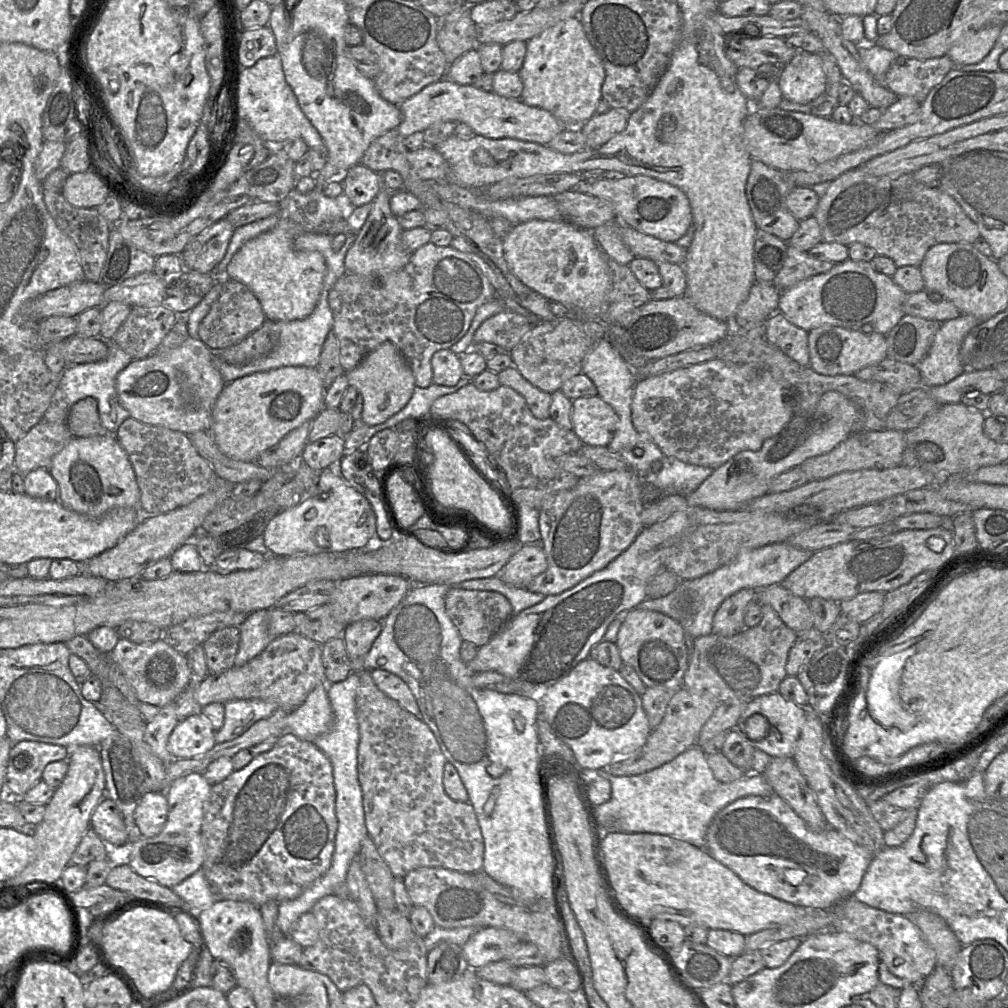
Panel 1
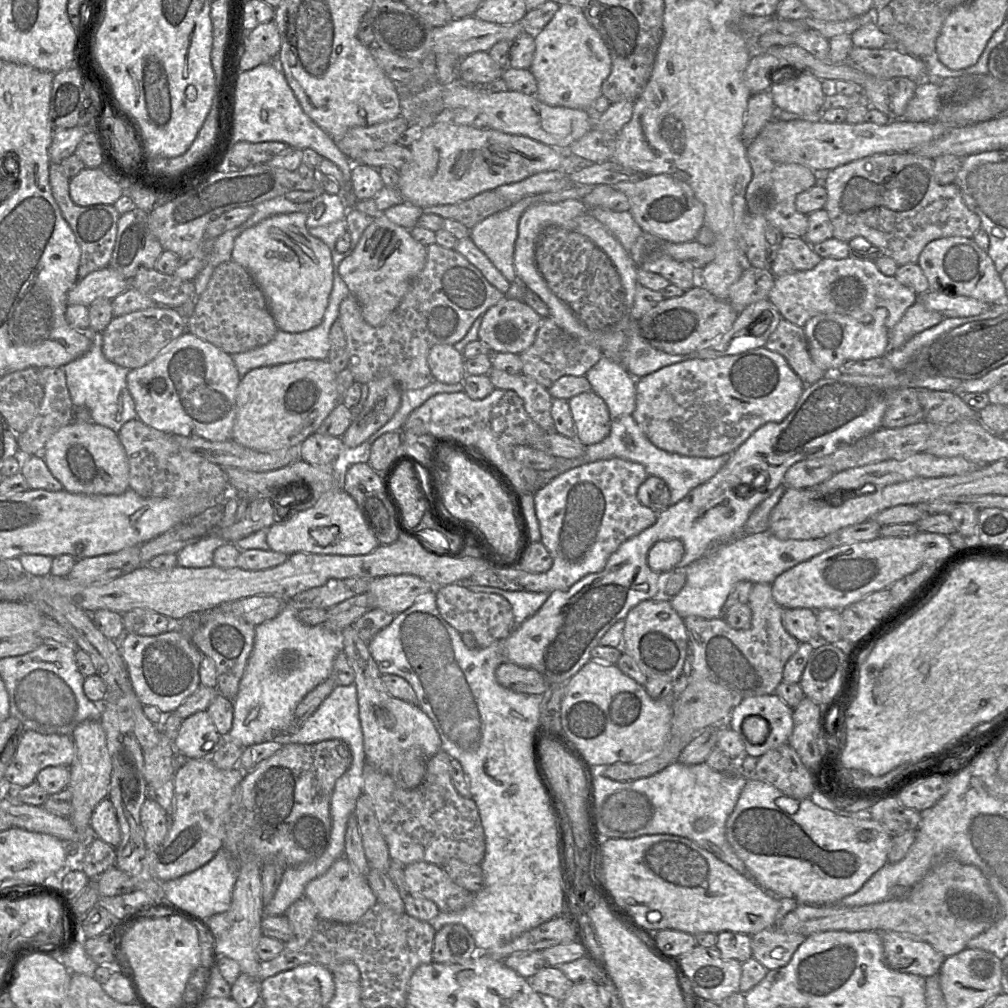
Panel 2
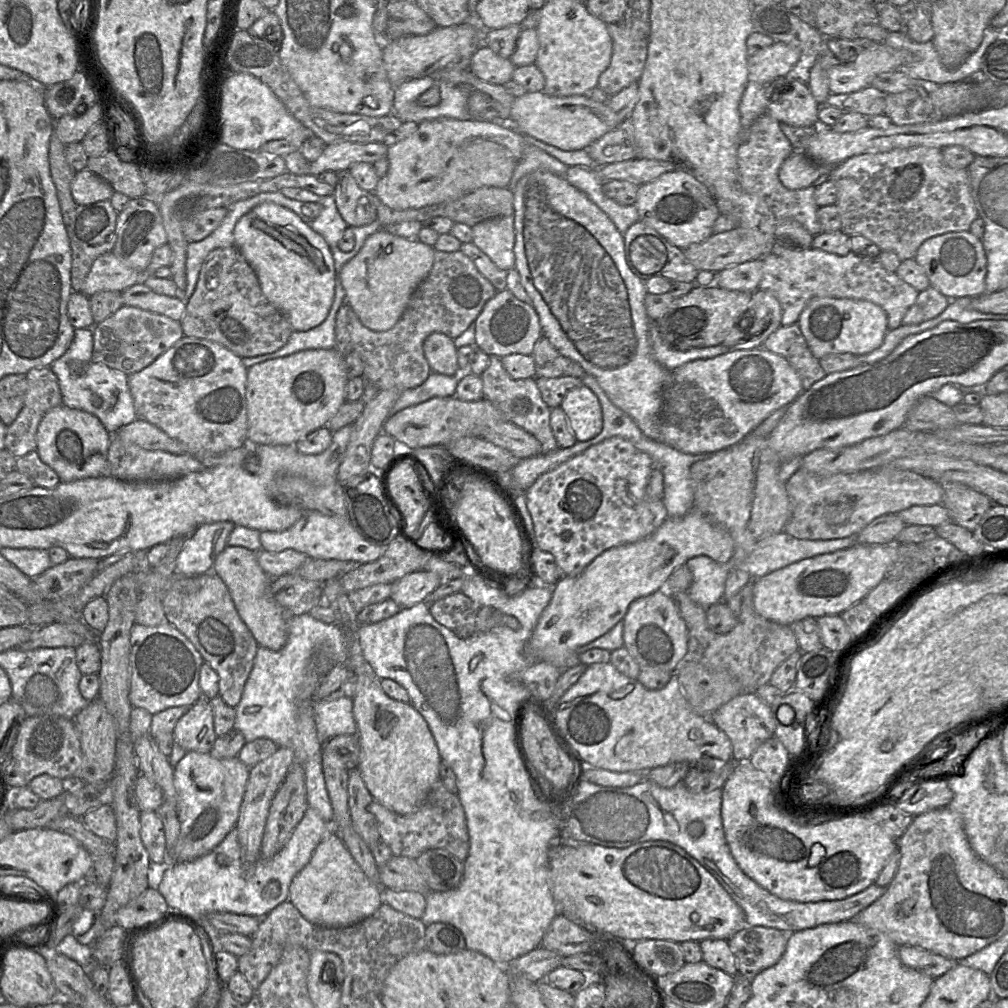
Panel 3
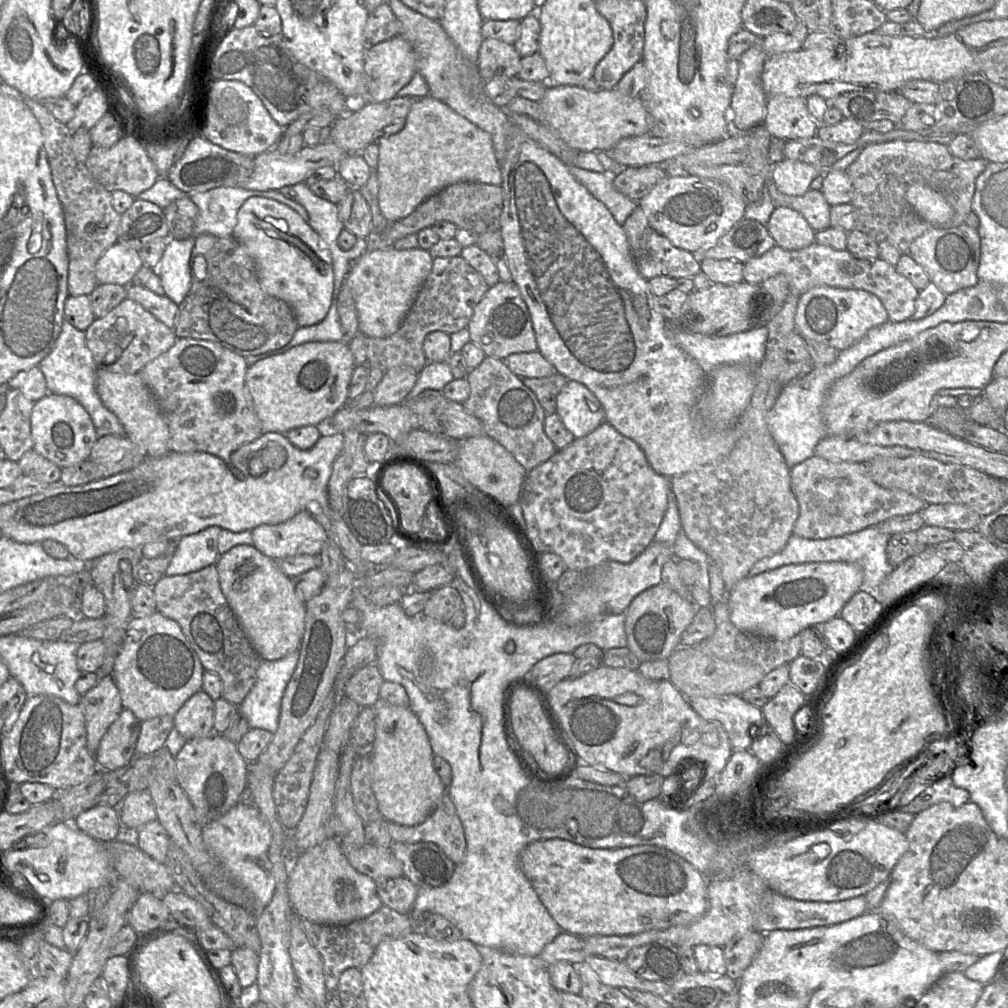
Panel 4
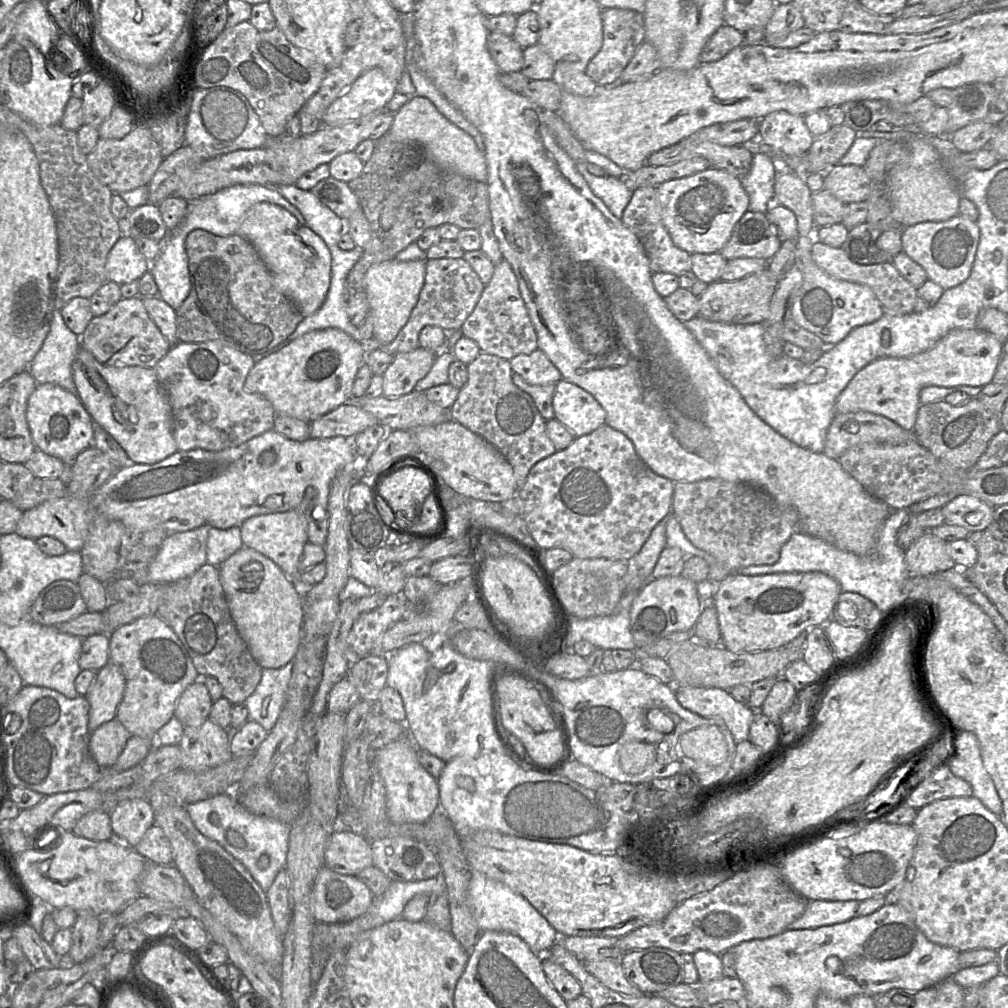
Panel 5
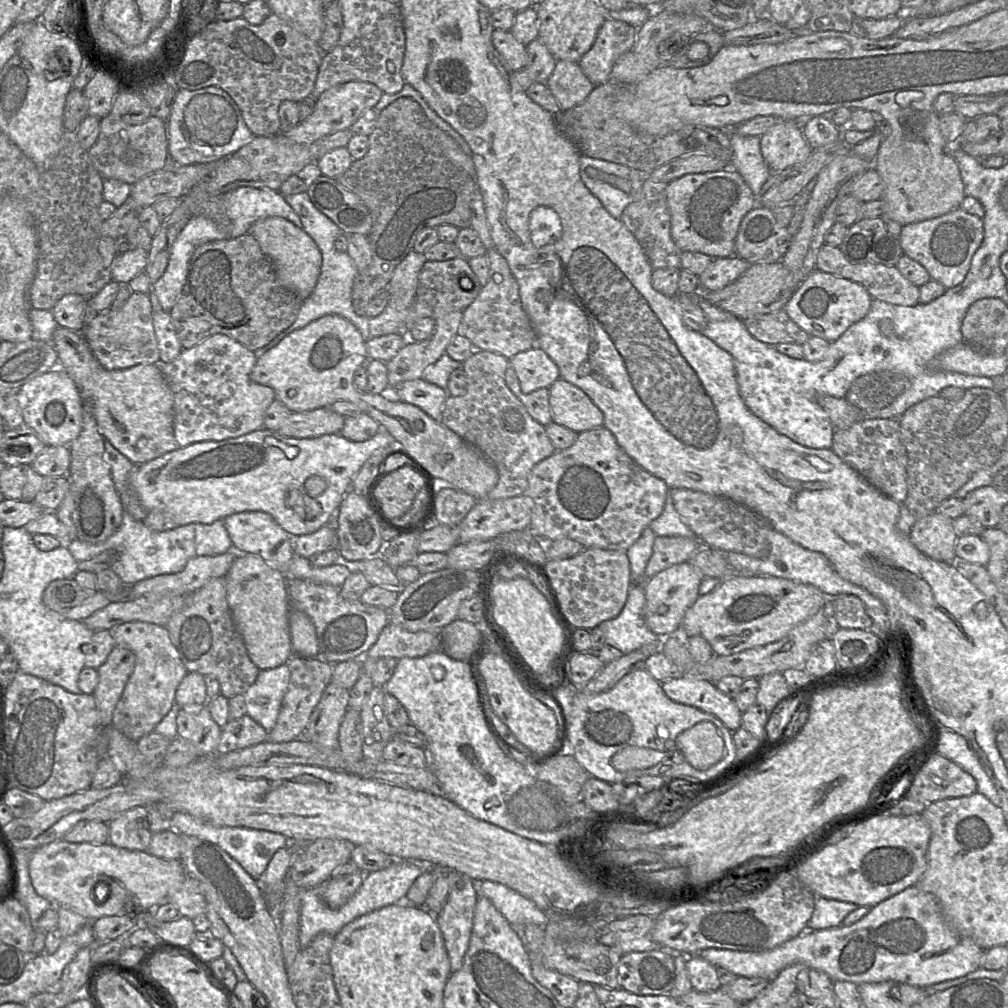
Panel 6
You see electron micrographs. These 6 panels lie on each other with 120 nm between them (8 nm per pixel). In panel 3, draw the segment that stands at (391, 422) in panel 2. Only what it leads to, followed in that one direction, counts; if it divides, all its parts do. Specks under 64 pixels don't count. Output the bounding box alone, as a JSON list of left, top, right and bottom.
[388,372,459,417]

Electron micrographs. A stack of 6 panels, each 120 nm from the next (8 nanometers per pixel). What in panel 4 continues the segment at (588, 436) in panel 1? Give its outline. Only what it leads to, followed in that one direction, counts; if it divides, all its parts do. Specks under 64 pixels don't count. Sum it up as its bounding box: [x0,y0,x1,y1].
[556,380,605,439]

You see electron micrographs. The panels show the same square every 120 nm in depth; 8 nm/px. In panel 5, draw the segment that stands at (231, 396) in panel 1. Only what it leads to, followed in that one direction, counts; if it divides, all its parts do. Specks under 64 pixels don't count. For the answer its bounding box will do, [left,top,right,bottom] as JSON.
[244,328,366,423]

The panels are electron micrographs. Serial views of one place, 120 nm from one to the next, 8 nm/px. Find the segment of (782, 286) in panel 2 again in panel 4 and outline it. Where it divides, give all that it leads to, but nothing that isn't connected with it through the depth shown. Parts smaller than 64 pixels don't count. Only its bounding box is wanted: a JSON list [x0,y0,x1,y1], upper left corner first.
[743,243,919,322]

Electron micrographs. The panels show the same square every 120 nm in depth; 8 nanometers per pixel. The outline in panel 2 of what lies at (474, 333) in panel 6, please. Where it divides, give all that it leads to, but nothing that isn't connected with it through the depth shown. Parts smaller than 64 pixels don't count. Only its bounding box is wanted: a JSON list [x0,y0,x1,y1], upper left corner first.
[478,296,542,355]

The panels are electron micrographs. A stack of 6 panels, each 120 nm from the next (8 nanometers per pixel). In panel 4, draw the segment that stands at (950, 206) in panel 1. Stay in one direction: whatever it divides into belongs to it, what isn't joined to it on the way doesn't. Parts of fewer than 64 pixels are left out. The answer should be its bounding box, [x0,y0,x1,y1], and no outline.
[846,140,987,254]

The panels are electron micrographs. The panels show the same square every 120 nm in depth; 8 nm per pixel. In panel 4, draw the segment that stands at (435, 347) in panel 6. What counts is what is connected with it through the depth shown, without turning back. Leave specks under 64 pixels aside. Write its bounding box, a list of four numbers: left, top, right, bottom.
[372,367,418,406]

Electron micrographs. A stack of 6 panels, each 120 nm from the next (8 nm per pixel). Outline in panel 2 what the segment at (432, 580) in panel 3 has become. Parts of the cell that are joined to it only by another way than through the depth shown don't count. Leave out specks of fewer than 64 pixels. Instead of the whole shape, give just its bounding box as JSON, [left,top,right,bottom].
[366,574,435,615]

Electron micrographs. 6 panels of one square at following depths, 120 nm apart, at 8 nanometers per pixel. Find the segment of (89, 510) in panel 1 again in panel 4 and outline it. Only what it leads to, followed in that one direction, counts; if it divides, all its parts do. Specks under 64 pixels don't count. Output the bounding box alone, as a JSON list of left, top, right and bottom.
[30,393,98,468]

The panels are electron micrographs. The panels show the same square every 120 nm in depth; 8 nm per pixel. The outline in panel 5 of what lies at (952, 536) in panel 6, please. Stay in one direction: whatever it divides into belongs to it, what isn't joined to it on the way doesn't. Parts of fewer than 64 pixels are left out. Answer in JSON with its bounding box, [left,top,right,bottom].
[905,531,956,576]

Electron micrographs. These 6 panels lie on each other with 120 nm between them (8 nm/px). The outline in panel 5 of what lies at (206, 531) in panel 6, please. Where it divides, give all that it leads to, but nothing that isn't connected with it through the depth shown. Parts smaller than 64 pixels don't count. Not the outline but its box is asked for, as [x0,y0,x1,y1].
[206,526,243,567]

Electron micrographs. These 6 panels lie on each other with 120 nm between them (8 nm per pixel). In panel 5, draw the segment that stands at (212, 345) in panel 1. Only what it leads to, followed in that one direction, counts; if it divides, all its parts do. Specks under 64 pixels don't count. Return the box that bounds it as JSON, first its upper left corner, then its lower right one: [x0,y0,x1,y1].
[176,229,304,355]

